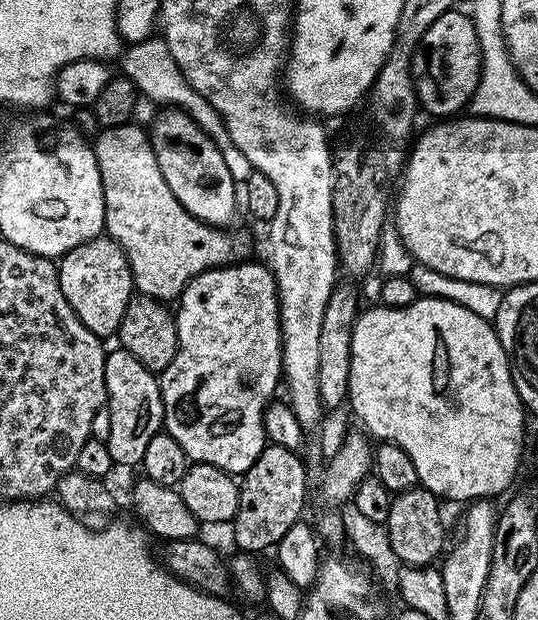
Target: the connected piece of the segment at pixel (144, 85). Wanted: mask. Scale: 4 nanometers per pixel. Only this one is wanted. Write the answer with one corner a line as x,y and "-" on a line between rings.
150,37
138,43
130,43
124,48
120,59
120,74
132,79
133,86
138,92
146,91
150,101
157,103
156,105
164,105
166,108
182,108
187,111
194,122
210,135
215,145
222,151
231,177
236,181
243,181
247,178
251,170
247,157
243,157
243,153
235,149
235,141
231,141
225,122
217,116
215,108
209,106
203,96
195,93
195,89
191,89
187,77
183,77
179,65
175,65
175,57
171,57
171,49
167,49
167,41
164,37

